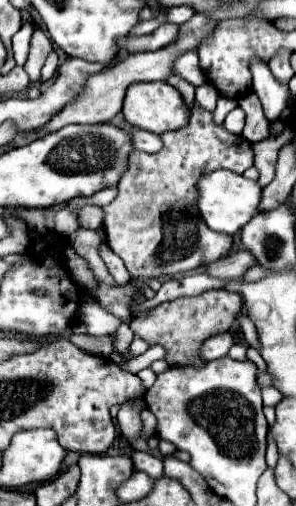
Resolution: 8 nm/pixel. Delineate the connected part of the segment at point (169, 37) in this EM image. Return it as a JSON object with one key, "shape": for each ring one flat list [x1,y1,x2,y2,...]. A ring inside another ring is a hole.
{"shape":[[161,24,155,32,147,34,147,36,139,36,139,38,121,38,119,40,119,48,133,52,147,52,147,50,159,50,159,48,167,48,169,44,173,44,179,38,181,28,177,24]]}

